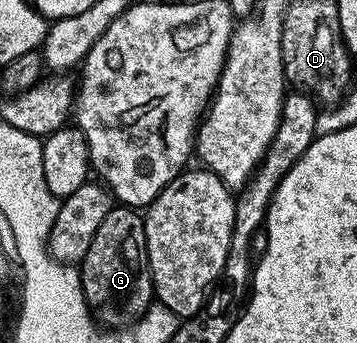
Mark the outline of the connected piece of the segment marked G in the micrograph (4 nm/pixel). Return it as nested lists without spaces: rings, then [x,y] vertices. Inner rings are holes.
[[[112,205],[109,216],[101,220],[101,228],[97,228],[93,244],[89,244],[89,252],[85,252],[78,267],[87,307],[104,327],[130,327],[153,304],[155,289],[151,283],[143,219],[144,215],[138,209]]]

